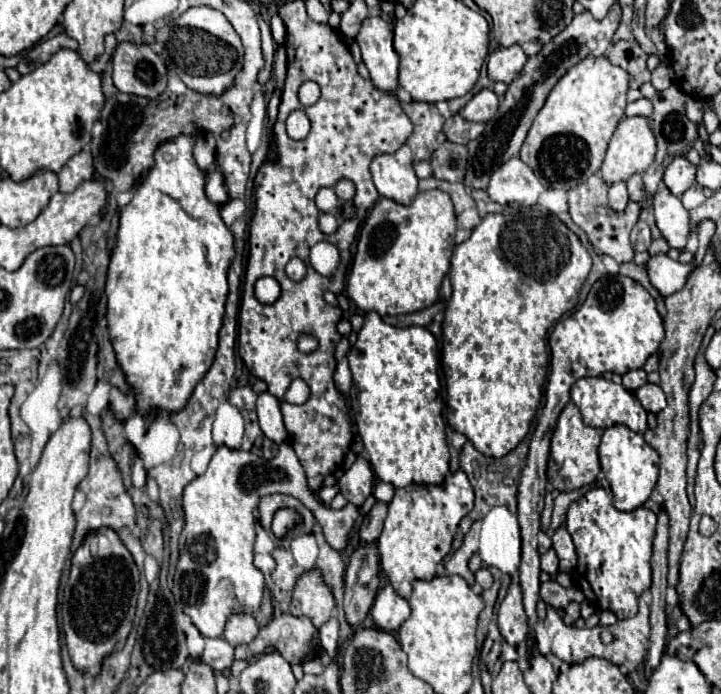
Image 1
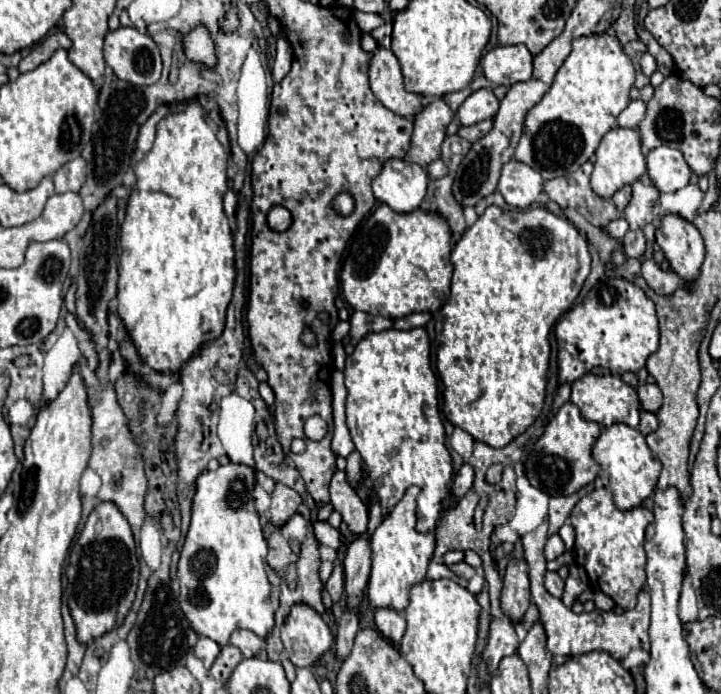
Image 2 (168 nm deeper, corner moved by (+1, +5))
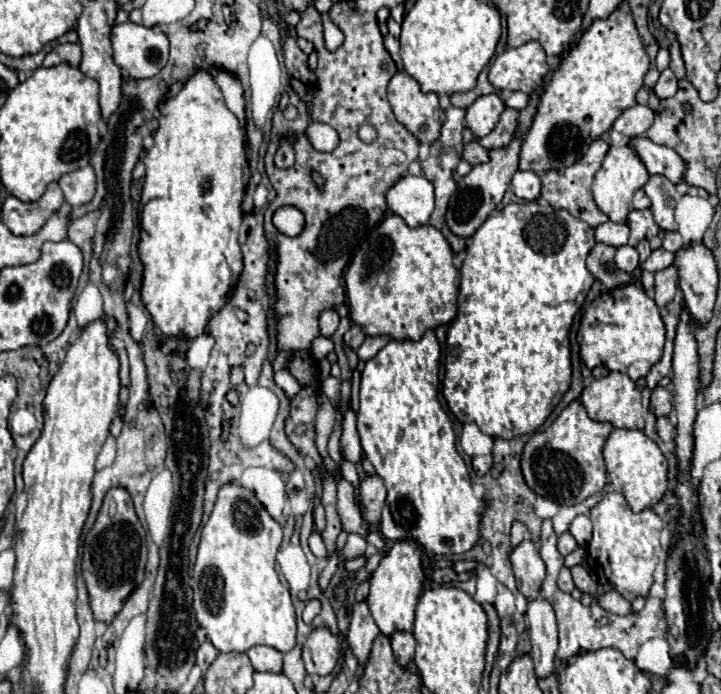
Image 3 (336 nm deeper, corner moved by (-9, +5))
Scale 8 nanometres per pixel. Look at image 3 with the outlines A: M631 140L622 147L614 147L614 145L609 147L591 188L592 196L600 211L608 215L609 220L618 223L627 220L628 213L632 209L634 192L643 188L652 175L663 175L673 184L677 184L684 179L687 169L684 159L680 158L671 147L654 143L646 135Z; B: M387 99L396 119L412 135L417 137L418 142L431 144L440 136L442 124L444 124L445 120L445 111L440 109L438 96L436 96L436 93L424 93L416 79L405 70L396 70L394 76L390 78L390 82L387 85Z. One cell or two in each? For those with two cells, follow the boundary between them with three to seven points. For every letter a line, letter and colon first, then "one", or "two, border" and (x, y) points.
A: two, border (631, 142), (632, 149), (650, 176)
B: one

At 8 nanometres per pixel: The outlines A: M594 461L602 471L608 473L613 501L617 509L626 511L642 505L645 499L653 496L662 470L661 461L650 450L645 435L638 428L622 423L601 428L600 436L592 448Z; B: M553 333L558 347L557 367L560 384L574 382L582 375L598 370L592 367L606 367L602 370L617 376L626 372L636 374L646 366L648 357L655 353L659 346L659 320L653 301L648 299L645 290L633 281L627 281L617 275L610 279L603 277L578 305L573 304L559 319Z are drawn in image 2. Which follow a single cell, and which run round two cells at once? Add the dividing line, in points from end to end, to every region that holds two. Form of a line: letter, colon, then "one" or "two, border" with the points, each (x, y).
A: one
B: one

